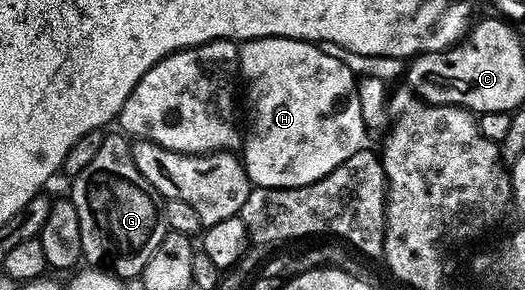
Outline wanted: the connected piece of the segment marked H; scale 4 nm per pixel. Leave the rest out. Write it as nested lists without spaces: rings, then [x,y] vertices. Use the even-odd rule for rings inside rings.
[[[257,37],[256,39],[245,39],[238,44],[239,48],[239,74],[242,82],[247,82],[247,99],[251,102],[251,132],[246,132],[241,143],[241,158],[243,168],[251,178],[252,184],[257,187],[304,187],[313,181],[321,181],[337,165],[349,161],[353,153],[364,150],[363,138],[369,135],[365,121],[361,117],[361,104],[358,101],[358,89],[356,87],[357,77],[337,57],[329,57],[325,54],[322,46],[309,43],[305,39],[290,39],[289,37]]]

